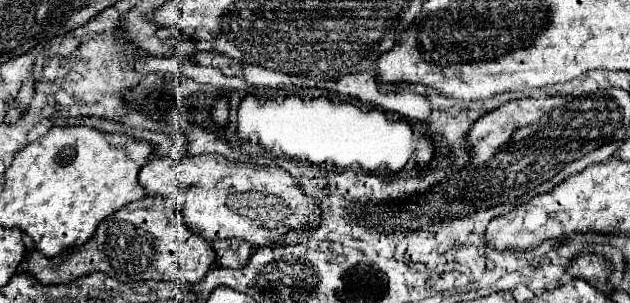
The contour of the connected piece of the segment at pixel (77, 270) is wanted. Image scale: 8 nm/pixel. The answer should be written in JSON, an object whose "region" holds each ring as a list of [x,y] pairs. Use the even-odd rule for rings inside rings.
{"region":[[[143,197],[111,213],[99,223],[93,237],[67,257],[45,257],[43,253],[33,251],[27,261],[29,273],[43,285],[71,283],[95,271],[107,273],[109,277],[125,283],[145,279],[197,283],[205,277],[213,263],[215,253],[211,249],[211,243],[201,239],[199,235],[193,235],[181,219],[179,211],[175,219],[171,219],[167,215],[163,197]]]}

